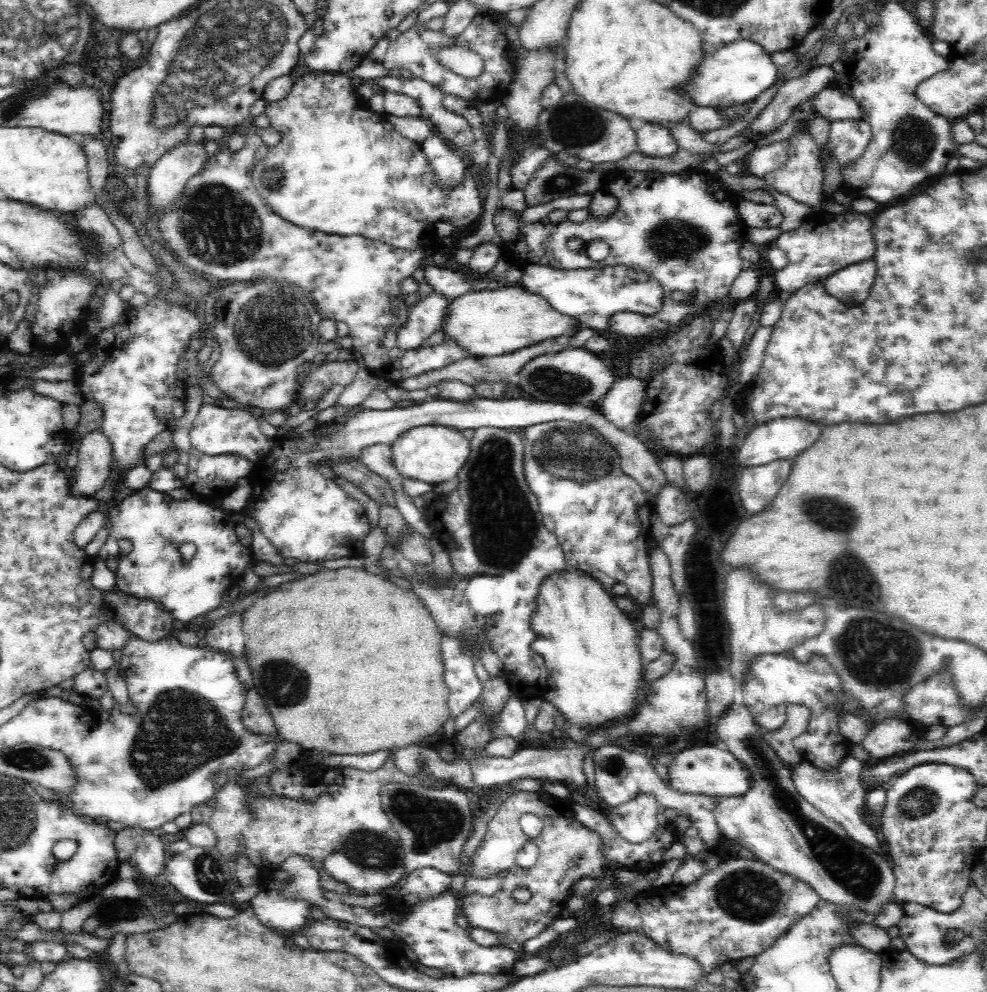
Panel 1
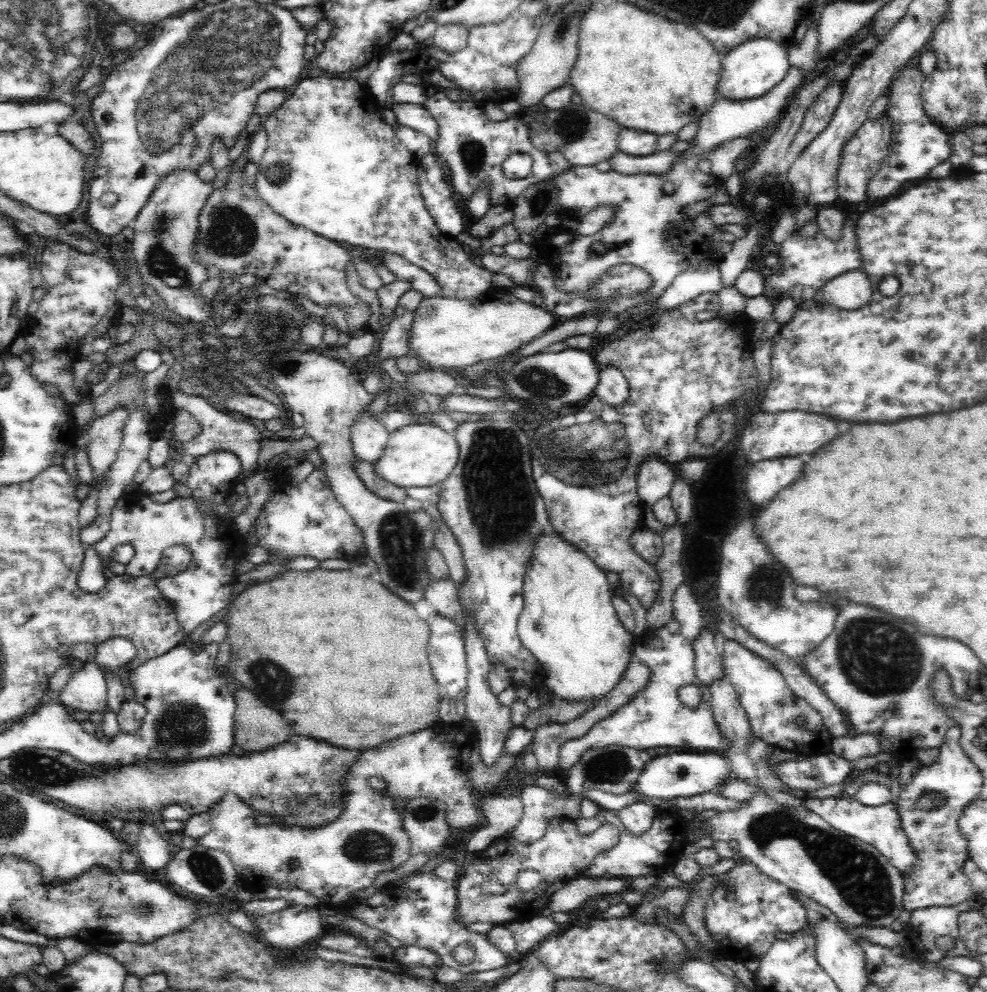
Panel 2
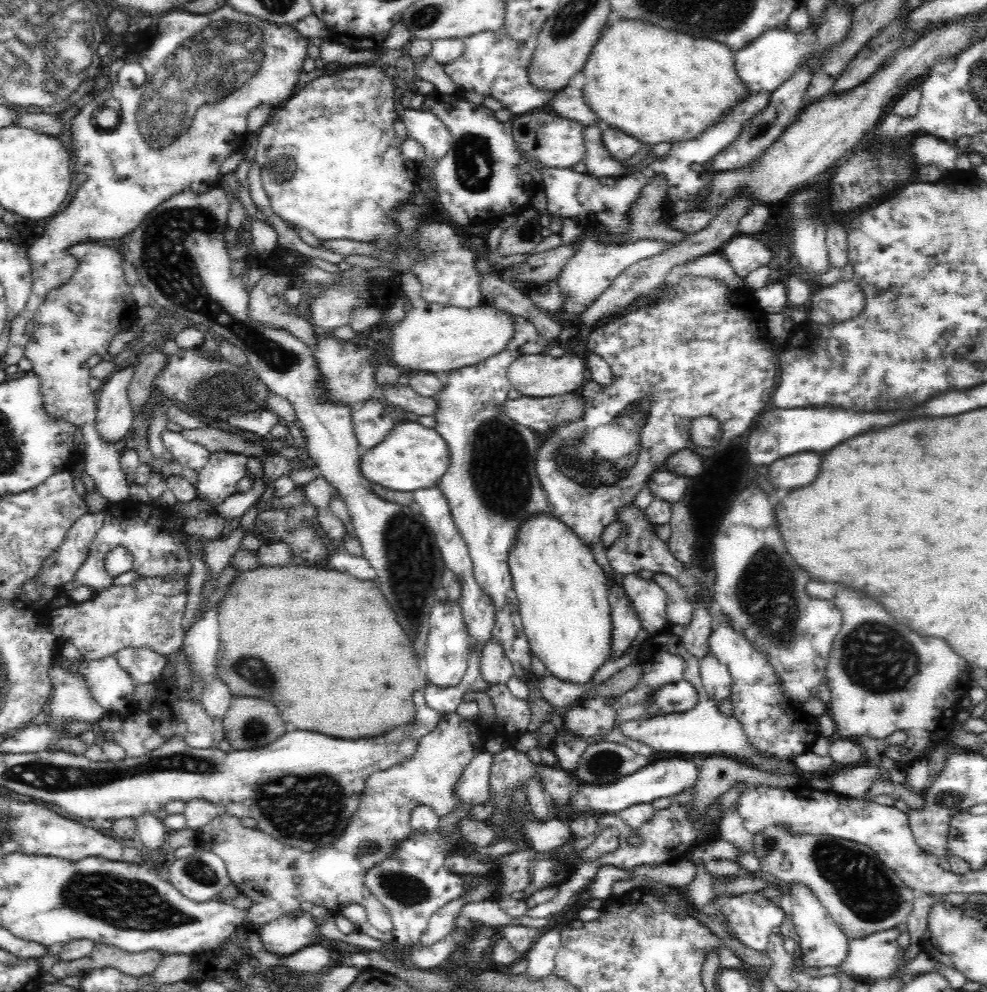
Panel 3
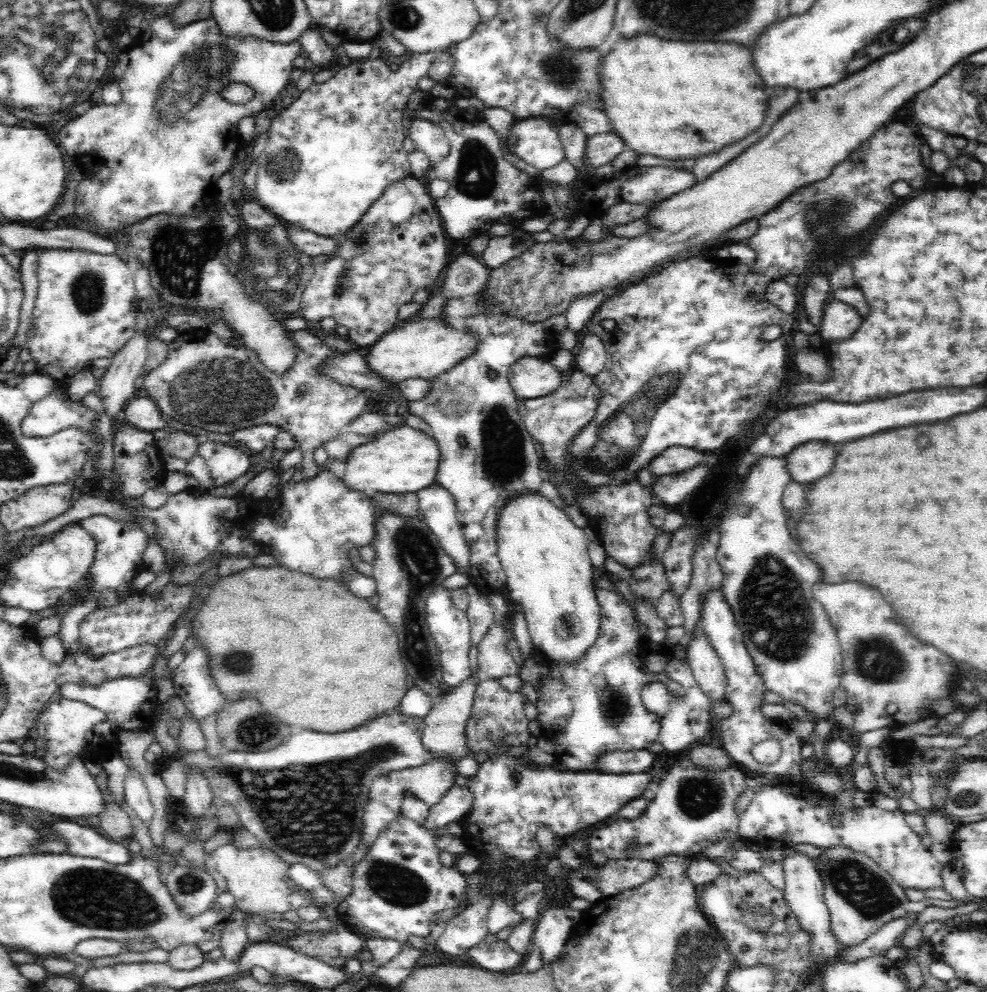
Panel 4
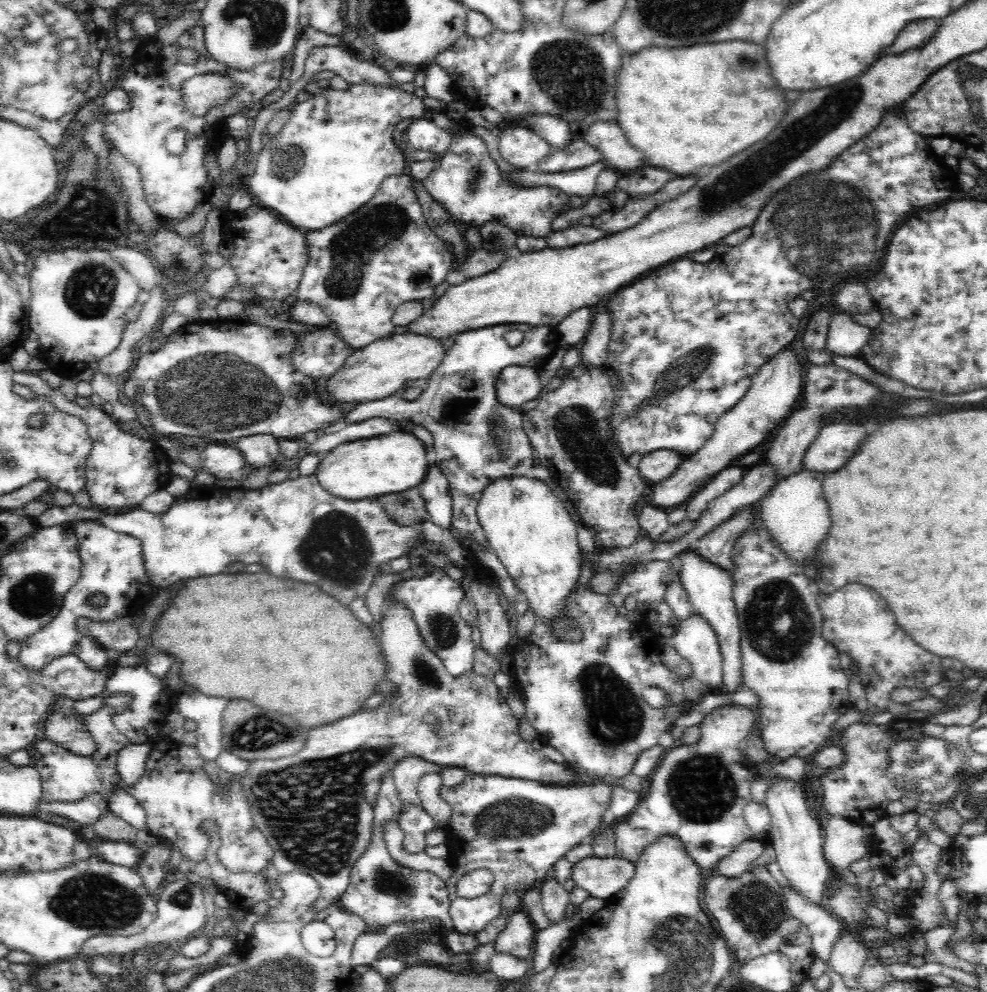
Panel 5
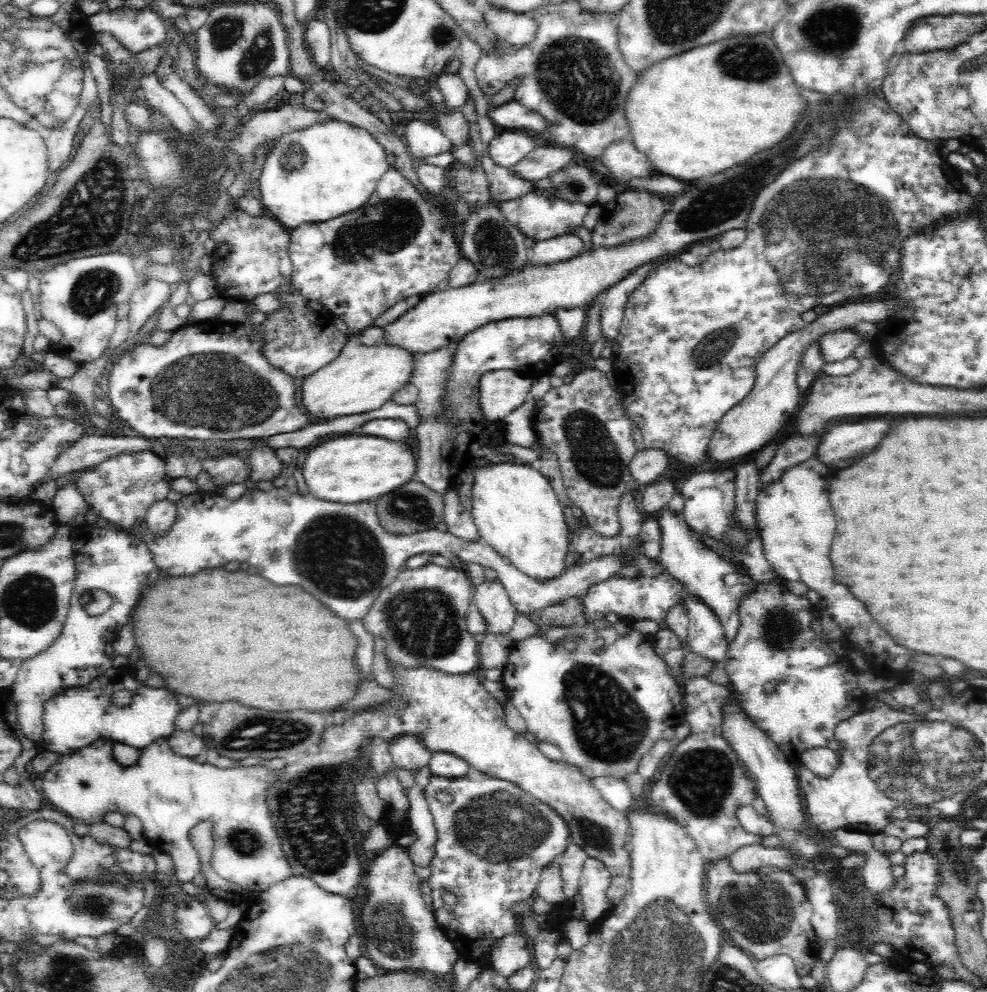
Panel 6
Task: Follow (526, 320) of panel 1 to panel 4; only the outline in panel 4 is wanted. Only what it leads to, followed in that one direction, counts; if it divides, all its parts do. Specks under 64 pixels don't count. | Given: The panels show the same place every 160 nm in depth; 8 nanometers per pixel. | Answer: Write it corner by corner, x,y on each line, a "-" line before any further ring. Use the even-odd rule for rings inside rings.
435,318
400,323
363,351
366,369
378,375
384,383
394,386
411,378
427,381
436,378
442,372
450,370
454,364
458,364
462,358
472,354
474,346
476,346
474,333
454,331
452,327
444,327

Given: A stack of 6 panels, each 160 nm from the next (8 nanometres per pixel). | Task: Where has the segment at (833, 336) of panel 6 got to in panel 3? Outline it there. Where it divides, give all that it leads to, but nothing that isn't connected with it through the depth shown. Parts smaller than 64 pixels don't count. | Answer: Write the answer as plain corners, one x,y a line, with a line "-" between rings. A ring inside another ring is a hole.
850,280
815,289
809,304
802,309
807,320
818,325
834,326
856,318
863,308
862,289

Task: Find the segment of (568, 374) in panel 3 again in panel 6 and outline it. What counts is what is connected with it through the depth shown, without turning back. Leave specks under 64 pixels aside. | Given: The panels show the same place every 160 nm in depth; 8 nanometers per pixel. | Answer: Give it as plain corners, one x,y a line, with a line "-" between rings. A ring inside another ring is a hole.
493,370
478,378
478,405
481,416
488,421
502,421
518,409
529,394
533,376
513,370

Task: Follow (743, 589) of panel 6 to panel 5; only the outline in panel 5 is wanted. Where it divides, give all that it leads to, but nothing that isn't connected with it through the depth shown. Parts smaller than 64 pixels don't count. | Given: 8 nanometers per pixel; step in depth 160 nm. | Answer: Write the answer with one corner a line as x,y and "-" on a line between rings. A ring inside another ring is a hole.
695,545
682,554
674,556
674,564
680,585
686,591
693,614
703,616
716,633
723,656
723,685
720,693
734,692
742,683
742,661
740,661
741,628
737,608
733,601
733,576
720,565
702,558

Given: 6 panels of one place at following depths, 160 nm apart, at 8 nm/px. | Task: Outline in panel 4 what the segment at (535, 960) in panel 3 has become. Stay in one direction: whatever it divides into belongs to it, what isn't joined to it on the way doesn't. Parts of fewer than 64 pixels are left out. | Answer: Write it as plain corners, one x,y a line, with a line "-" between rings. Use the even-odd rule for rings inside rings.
550,906
539,916
534,933
532,945
536,945
542,953
544,965
548,966
556,961
558,954
563,952
571,929
574,927
568,907

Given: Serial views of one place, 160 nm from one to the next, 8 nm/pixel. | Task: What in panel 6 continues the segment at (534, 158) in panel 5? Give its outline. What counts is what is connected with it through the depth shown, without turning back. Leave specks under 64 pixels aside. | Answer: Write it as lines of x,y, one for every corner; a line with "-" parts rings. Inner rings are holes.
518,130
504,131
488,142
486,153
496,165
510,169
516,162
520,162
530,150
536,147
536,141

